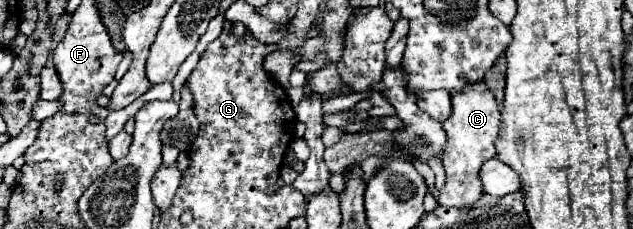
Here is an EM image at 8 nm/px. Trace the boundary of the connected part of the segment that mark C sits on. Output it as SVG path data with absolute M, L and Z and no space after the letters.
M475 82L475 86L469 86L467 90L461 90L459 94L451 94L451 118L447 118L447 124L443 124L443 130L447 132L447 150L443 152L443 166L447 172L445 186L441 188L441 194L437 198L443 206L471 206L481 194L481 180L479 170L483 162L495 156L495 138L501 124L501 112L499 104L495 102L495 96L487 88L485 82Z

